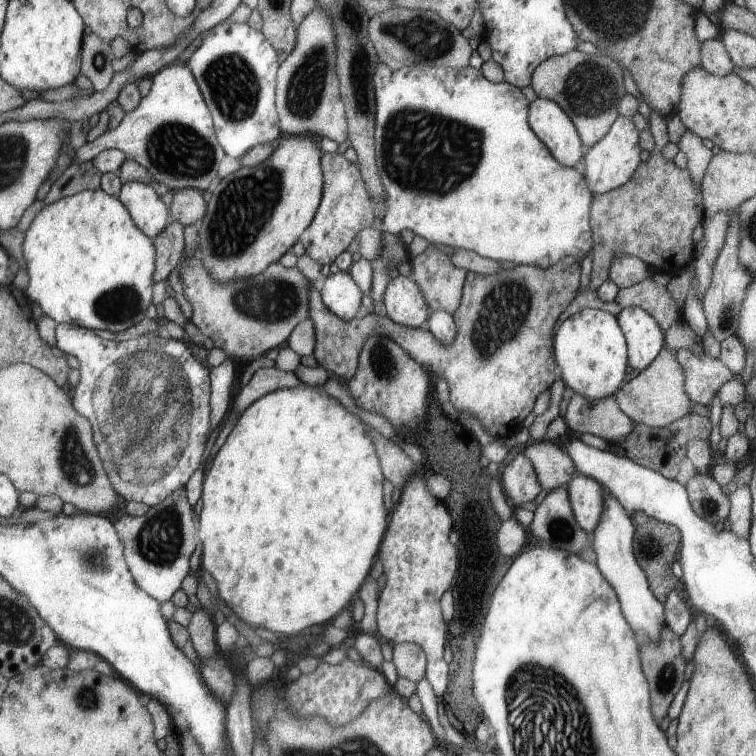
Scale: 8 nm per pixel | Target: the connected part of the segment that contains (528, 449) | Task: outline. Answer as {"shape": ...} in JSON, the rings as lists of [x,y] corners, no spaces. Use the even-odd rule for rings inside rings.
{"shape":[[[531,441],[522,451],[534,466],[541,489],[552,491],[568,486],[574,475],[574,464],[564,448],[552,441]]]}

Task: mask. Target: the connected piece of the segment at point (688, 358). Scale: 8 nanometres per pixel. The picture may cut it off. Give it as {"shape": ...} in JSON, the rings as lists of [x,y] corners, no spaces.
{"shape":[[[682,348],[676,354],[685,371],[685,391],[698,404],[708,407],[726,382],[735,377],[742,381],[741,376],[734,375],[721,359],[704,352],[696,354],[690,348]]]}

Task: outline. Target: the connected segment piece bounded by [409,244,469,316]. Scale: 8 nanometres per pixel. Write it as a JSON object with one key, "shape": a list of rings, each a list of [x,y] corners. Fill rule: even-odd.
{"shape":[[[429,244],[422,254],[411,256],[409,262],[412,265],[412,274],[409,278],[418,283],[428,306],[433,311],[445,311],[453,316],[460,307],[465,279],[469,272],[456,267],[451,262],[451,258],[435,248],[433,244]]]}

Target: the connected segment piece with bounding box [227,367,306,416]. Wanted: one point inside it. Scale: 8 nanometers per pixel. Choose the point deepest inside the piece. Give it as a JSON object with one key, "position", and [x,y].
{"position":[268,379]}

